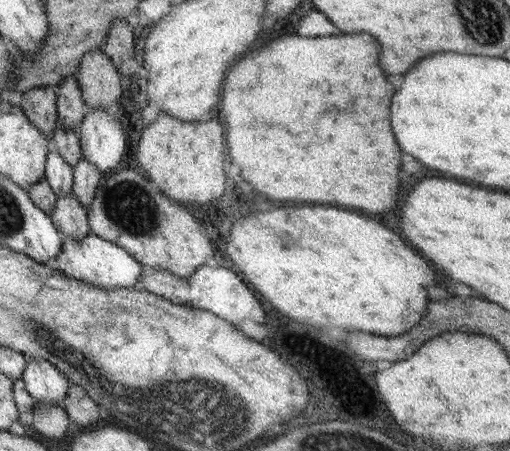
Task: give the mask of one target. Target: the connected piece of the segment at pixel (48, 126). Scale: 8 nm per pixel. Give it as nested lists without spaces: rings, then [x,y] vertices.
[[[47,87],[29,89],[23,93],[20,108],[30,118],[30,122],[52,139],[58,127],[57,96]]]

